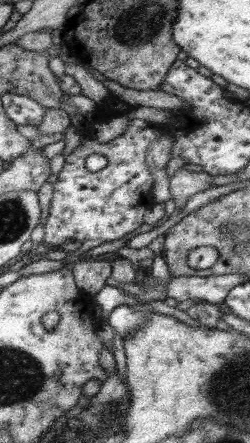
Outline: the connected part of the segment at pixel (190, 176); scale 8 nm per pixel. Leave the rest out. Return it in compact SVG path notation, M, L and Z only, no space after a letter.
M182 168L176 170L174 174L170 174L168 190L170 190L170 198L176 204L176 210L180 206L184 208L188 196L192 196L192 194L196 194L200 190L206 190L210 178L212 176L206 174L206 172L188 172L188 170L182 170Z

